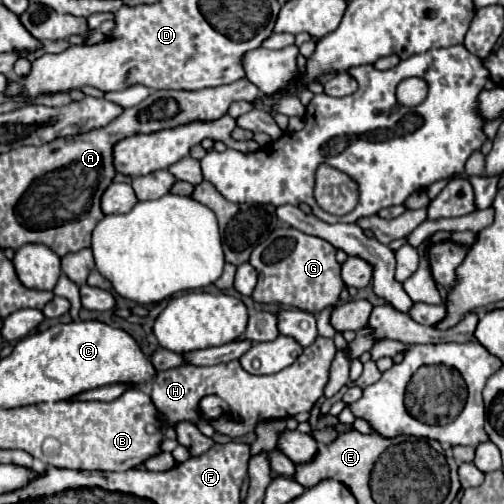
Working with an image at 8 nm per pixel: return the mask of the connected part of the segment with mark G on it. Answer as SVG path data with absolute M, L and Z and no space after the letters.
M277 227L255 245L249 263L257 267L259 273L259 281L251 295L257 303L279 303L317 315L339 301L343 289L341 265L335 259L335 247L321 237L307 235L293 227Z

